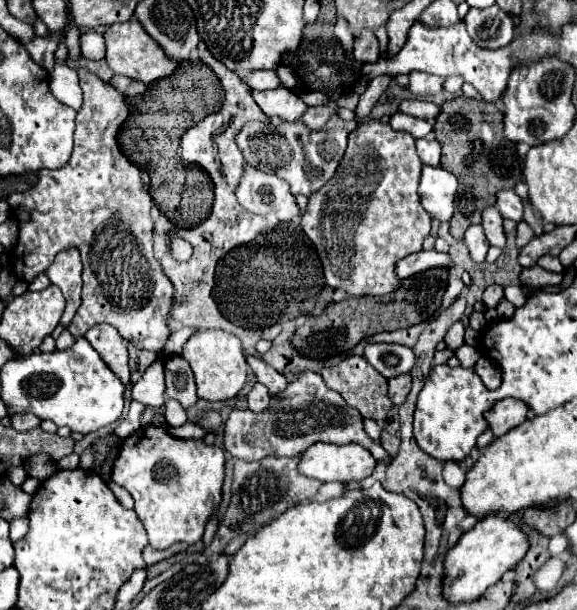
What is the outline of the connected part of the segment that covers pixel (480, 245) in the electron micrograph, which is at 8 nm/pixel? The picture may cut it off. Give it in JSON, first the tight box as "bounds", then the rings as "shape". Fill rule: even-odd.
{"bounds":[464,225,490,263],"shape":[[[472,225],[472,227],[468,227],[468,229],[466,229],[466,235],[464,235],[464,241],[466,241],[468,249],[470,249],[470,257],[472,257],[476,263],[484,261],[490,243],[486,241],[486,235],[484,235],[482,225]]]}

